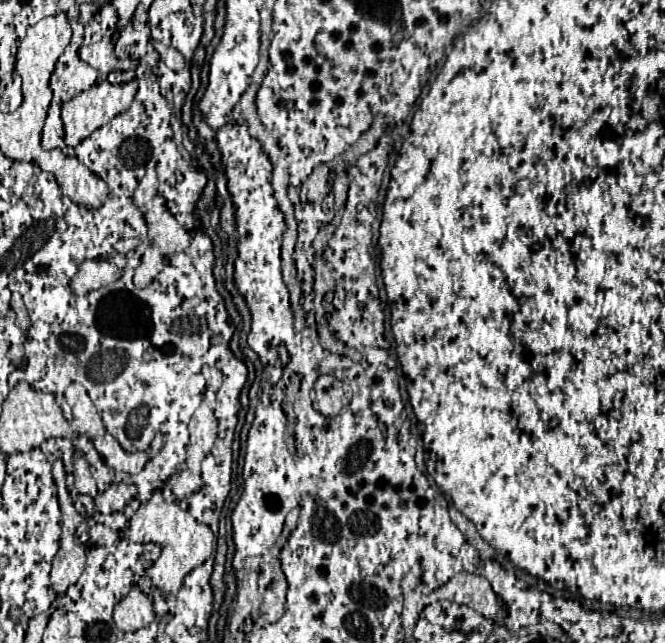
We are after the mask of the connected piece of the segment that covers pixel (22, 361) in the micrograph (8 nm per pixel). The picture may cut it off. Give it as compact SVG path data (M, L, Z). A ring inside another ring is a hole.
M13 346L9 350L9 358L11 358L11 364L19 370L25 370L27 368L27 354L25 354L25 348L23 346Z

